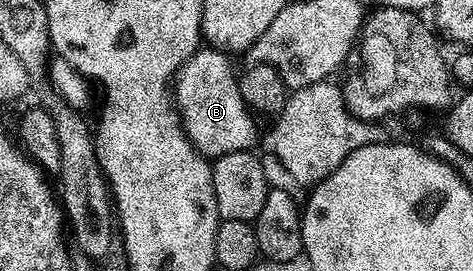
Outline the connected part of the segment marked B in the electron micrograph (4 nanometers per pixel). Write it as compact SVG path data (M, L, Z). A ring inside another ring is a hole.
M211 47L201 48L176 73L176 97L187 140L199 155L215 159L228 152L249 150L256 139L253 112L243 101L236 75L230 73L229 56Z

